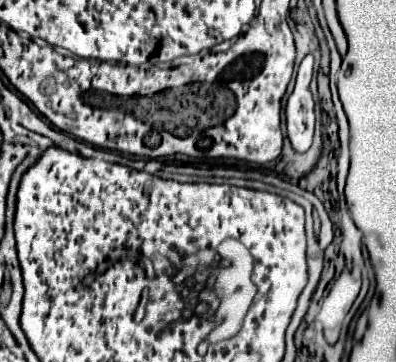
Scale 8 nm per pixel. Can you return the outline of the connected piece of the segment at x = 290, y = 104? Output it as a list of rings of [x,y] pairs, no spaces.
[[[307,55],[297,71],[295,89],[287,101],[287,135],[295,151],[303,153],[311,147],[313,131],[315,131],[315,101],[309,91],[309,83],[313,77],[313,55]]]

